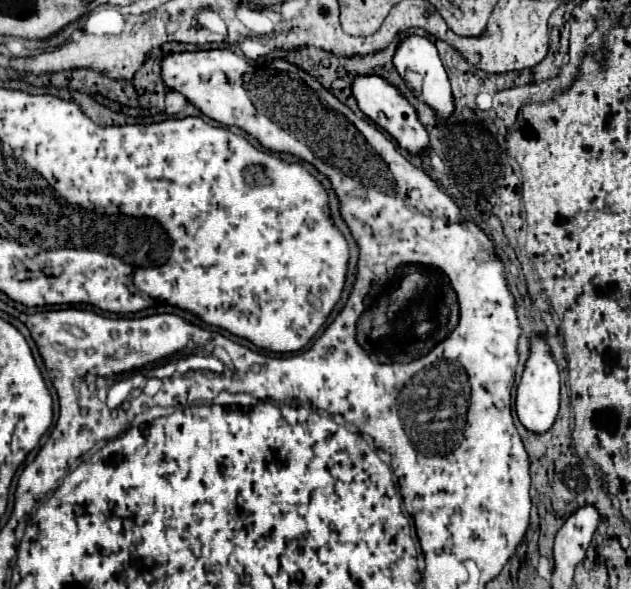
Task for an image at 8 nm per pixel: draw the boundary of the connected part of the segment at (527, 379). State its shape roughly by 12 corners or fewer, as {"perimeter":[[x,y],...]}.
{"perimeter":[[544,336],[516,390],[516,412],[530,432],[556,420],[560,372]]}

